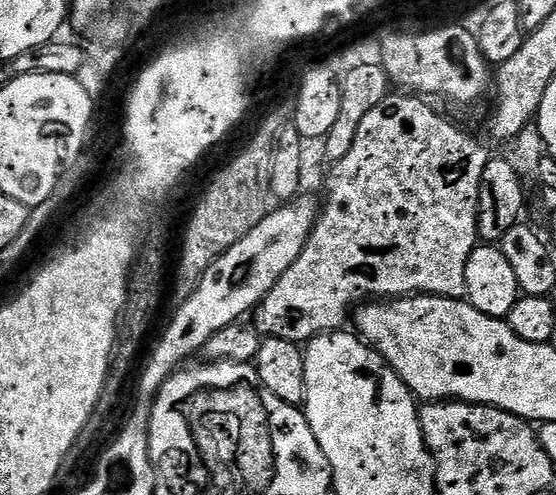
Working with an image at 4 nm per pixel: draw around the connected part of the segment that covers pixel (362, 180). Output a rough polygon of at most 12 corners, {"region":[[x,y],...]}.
{"region":[[391,93],[252,312],[305,345],[379,297],[466,299],[492,157]]}

